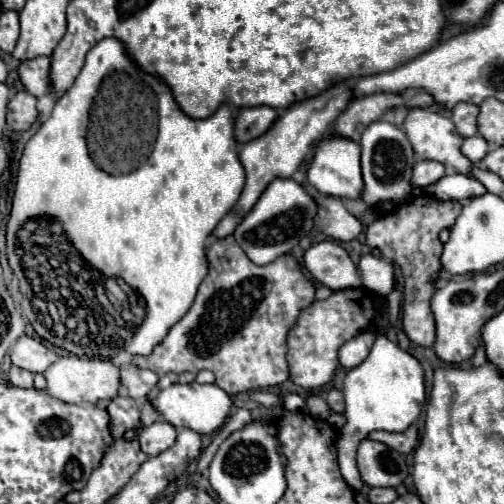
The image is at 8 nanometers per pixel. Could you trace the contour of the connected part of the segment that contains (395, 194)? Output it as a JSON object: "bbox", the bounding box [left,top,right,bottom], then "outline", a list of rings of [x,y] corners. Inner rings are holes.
{"bbox":[360,121,416,209],"outline":[[[374,121],[362,133],[360,149],[362,149],[360,161],[362,161],[362,179],[364,179],[364,189],[360,193],[360,199],[370,209],[378,209],[378,205],[384,201],[400,203],[402,199],[408,199],[412,195],[412,191],[414,191],[412,167],[414,167],[416,159],[414,159],[412,145],[400,127],[396,127],[388,121]]]}

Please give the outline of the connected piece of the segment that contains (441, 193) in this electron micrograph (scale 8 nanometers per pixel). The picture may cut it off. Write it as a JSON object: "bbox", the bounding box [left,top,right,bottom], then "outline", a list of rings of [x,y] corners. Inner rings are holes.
{"bbox":[426,173,486,201],"outline":[[[458,173],[446,175],[442,177],[436,185],[432,185],[432,189],[426,189],[428,193],[436,193],[436,197],[440,199],[454,199],[454,201],[464,201],[476,195],[484,195],[486,187],[474,179],[474,177],[464,177]]]}

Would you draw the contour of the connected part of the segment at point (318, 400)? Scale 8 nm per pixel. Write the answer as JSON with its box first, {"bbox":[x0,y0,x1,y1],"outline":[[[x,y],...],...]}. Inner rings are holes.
{"bbox":[306,395,330,419],"outline":[[[310,395],[306,399],[306,411],[312,415],[312,417],[318,417],[318,419],[326,419],[330,415],[330,407],[328,403],[324,401],[322,395]]]}

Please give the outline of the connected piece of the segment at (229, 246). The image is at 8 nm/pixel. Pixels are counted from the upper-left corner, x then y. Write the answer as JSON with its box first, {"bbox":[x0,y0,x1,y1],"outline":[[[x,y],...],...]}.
{"bbox":[132,235,314,395],"outline":[[[210,235],[206,255],[210,271],[200,283],[188,313],[172,325],[164,341],[148,357],[136,355],[132,363],[140,369],[152,369],[158,375],[210,369],[216,375],[216,385],[228,395],[284,383],[290,375],[286,363],[286,335],[290,325],[284,317],[284,301],[292,289],[294,293],[314,293],[314,285],[304,277],[292,255],[282,255],[258,267],[236,245],[232,235],[224,239]]]}

